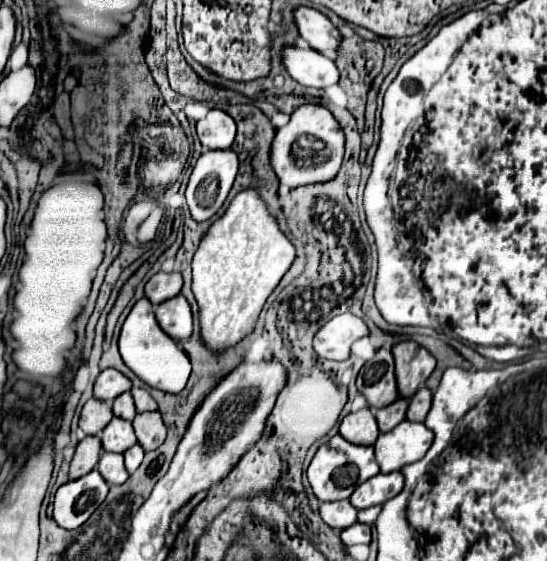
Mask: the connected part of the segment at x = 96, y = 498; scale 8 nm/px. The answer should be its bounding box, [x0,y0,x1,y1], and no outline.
[53,470,109,530]

